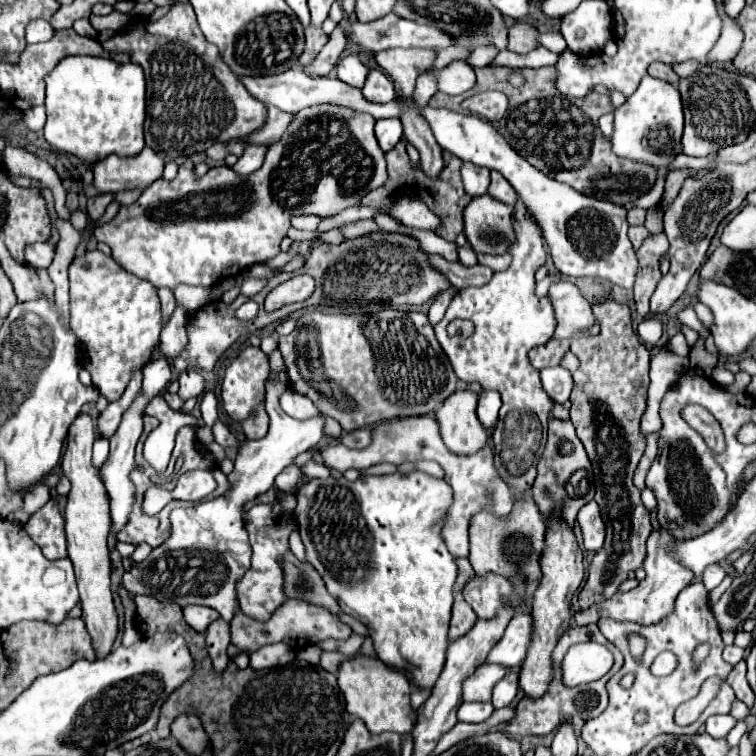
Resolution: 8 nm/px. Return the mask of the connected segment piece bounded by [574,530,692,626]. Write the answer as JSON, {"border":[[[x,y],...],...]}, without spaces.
{"border":[[[664,530],[652,532],[648,538],[648,556],[644,560],[646,578],[630,592],[620,592],[620,594],[616,594],[616,598],[610,598],[608,602],[600,602],[596,606],[590,606],[588,610],[576,612],[574,614],[576,624],[584,626],[584,624],[594,624],[600,618],[612,618],[618,622],[638,622],[640,626],[648,626],[648,624],[656,624],[660,618],[668,616],[668,612],[672,612],[674,598],[678,596],[678,592],[692,582],[692,576],[688,574],[688,570],[684,570],[684,566],[680,566],[678,562],[672,562],[672,558],[668,558],[668,552],[666,552],[668,542],[674,542],[674,538],[670,534],[664,534]]]}

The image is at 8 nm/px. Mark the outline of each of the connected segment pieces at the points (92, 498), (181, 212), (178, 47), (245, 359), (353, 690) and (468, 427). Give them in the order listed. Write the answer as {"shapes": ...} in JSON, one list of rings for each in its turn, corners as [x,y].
{"shapes":[[[[80,412],[68,430],[66,452],[62,456],[62,474],[70,478],[72,490],[66,504],[66,538],[68,538],[68,558],[74,562],[74,572],[80,590],[82,620],[92,636],[98,658],[106,656],[118,632],[118,614],[114,610],[110,592],[110,552],[108,552],[108,532],[110,532],[110,498],[98,470],[92,464],[92,444],[96,440],[96,420]]],[[[320,104],[320,106],[308,106],[300,112],[294,114],[294,120],[290,122],[290,126],[286,128],[286,132],[282,134],[282,138],[278,142],[274,142],[272,146],[268,146],[264,164],[260,170],[256,170],[254,174],[250,174],[248,178],[238,178],[238,174],[232,174],[232,170],[228,166],[220,166],[220,168],[210,168],[204,176],[194,176],[194,166],[192,162],[186,162],[180,166],[178,174],[174,180],[166,182],[162,178],[158,178],[152,186],[148,186],[142,196],[130,204],[130,206],[122,206],[120,212],[106,224],[98,226],[94,230],[94,238],[98,242],[104,242],[112,248],[112,258],[130,274],[148,280],[152,286],[156,288],[174,288],[176,284],[190,284],[190,286],[204,286],[210,288],[214,284],[218,284],[224,278],[234,278],[238,274],[242,274],[248,266],[256,264],[256,262],[266,262],[270,258],[274,258],[280,252],[280,242],[286,236],[286,230],[290,228],[290,216],[292,214],[316,214],[316,216],[332,216],[348,206],[358,204],[370,190],[380,188],[386,180],[388,180],[388,172],[386,172],[386,160],[384,160],[384,152],[380,150],[376,136],[374,136],[374,124],[376,120],[370,114],[364,112],[356,112],[352,108],[344,108],[344,106],[332,106],[332,104]]],[[[190,4],[172,6],[160,20],[150,20],[148,16],[134,18],[112,38],[102,42],[106,52],[132,52],[132,62],[140,64],[146,76],[146,122],[144,138],[146,146],[160,154],[164,160],[180,160],[204,152],[216,142],[226,142],[234,138],[244,138],[264,124],[266,106],[260,104],[240,82],[228,66],[224,66],[216,46],[212,46],[198,28],[194,8]]],[[[244,348],[224,372],[222,406],[226,414],[242,422],[250,410],[264,402],[264,382],[270,376],[268,356],[260,348]]],[[[354,658],[340,664],[338,686],[344,692],[346,710],[360,718],[372,734],[398,732],[408,734],[414,728],[414,708],[410,704],[410,682],[404,674],[394,672],[384,666],[384,662],[374,658]]],[[[460,390],[436,410],[442,440],[454,454],[472,456],[490,440],[490,434],[476,416],[476,402],[476,392]]]]}

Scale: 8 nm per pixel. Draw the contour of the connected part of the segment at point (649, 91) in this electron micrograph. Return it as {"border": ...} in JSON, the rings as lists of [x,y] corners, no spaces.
{"border":[[[646,76],[642,78],[636,92],[614,112],[614,132],[610,140],[612,152],[620,158],[642,162],[656,170],[666,170],[682,152],[682,132],[684,114],[678,88],[668,82],[660,82],[652,76]]]}

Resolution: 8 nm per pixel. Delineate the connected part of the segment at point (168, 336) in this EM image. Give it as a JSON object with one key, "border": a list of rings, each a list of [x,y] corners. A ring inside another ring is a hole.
{"border":[[[176,308],[170,322],[164,326],[162,334],[160,334],[160,344],[158,350],[164,358],[174,360],[182,354],[184,346],[188,344],[186,338],[186,322],[188,322],[188,314],[184,314],[184,310]]]}

